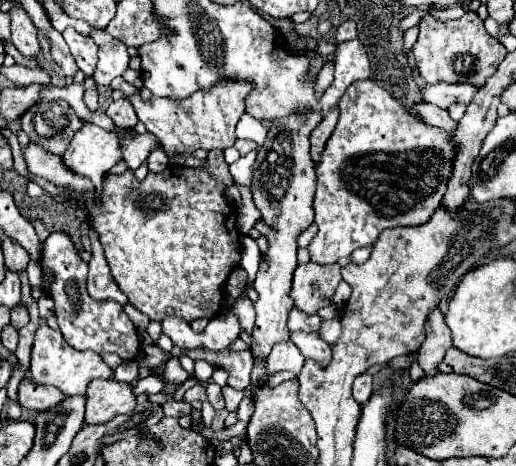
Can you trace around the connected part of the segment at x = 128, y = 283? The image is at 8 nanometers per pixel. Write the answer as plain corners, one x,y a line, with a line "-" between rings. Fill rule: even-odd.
212,149
204,167
184,167
182,165
168,165
162,173
148,173
144,181
138,181
134,173
128,169
124,175
108,175
104,183
102,207
94,203
92,193
68,193
66,189
56,189
52,183
44,178
32,175
32,181
42,185
46,193
64,203
68,197
80,197
88,201
90,207
90,223
100,233
100,243
106,253
106,261
110,271
120,287
122,293
132,301
136,309
146,313
152,321
162,321
168,315
184,317
186,321
196,319
212,319
216,313
222,311
222,301
226,297
226,281
234,267
242,261
242,247
240,247
240,231
236,225
238,213
236,207
226,199
224,189
232,187
230,165
224,161
224,151

